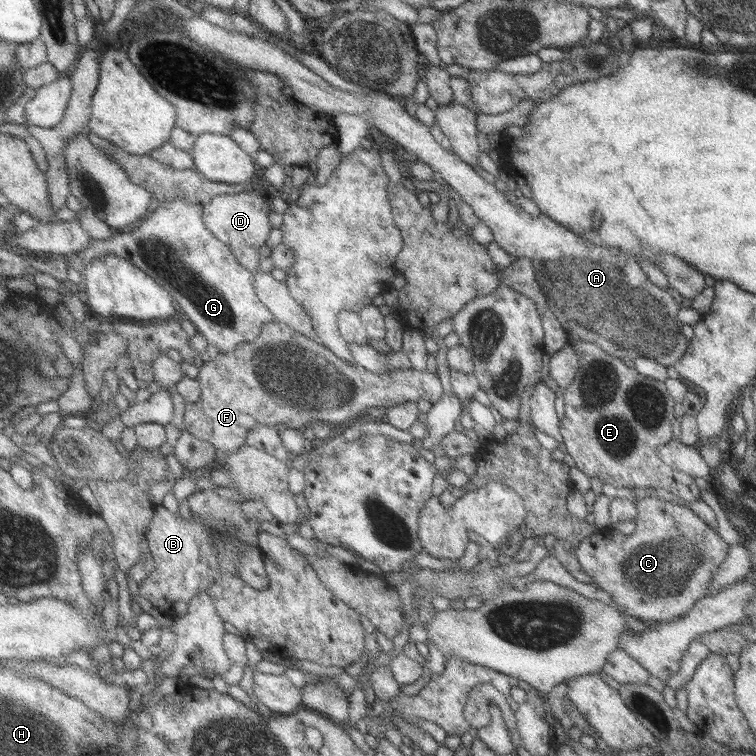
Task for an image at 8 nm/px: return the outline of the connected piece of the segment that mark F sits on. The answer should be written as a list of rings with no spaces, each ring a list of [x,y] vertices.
[[[274,320],[274,322],[269,325],[265,325],[260,336],[255,338],[253,342],[247,342],[243,345],[239,345],[235,350],[225,352],[225,354],[219,352],[215,358],[207,361],[199,370],[200,373],[196,380],[200,383],[202,389],[201,399],[197,402],[186,402],[183,414],[184,430],[189,431],[192,435],[195,435],[195,437],[203,441],[213,444],[215,449],[218,450],[216,462],[219,462],[219,465],[221,466],[223,466],[223,459],[225,459],[225,457],[229,457],[229,453],[233,453],[237,451],[237,449],[241,449],[241,447],[248,444],[249,431],[257,425],[267,425],[272,427],[285,425],[288,428],[304,430],[316,423],[325,422],[341,428],[366,418],[366,412],[375,408],[375,406],[384,406],[385,408],[389,408],[393,405],[399,405],[405,401],[416,403],[421,400],[432,403],[443,394],[440,382],[434,374],[412,369],[393,369],[391,372],[388,372],[388,374],[373,374],[373,372],[369,372],[369,370],[366,370],[363,366],[355,364],[355,362],[349,363],[345,361],[345,359],[339,358],[332,350],[329,350],[328,347],[317,342],[317,340],[307,338],[305,334],[301,334],[300,331],[293,330],[293,327],[287,326],[277,320]]]

